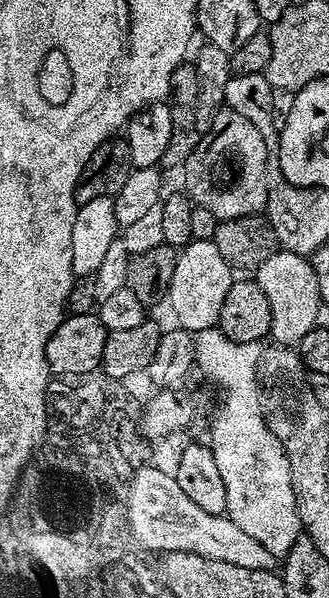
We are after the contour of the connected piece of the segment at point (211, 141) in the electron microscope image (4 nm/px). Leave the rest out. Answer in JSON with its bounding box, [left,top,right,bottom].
[184,107,268,222]

